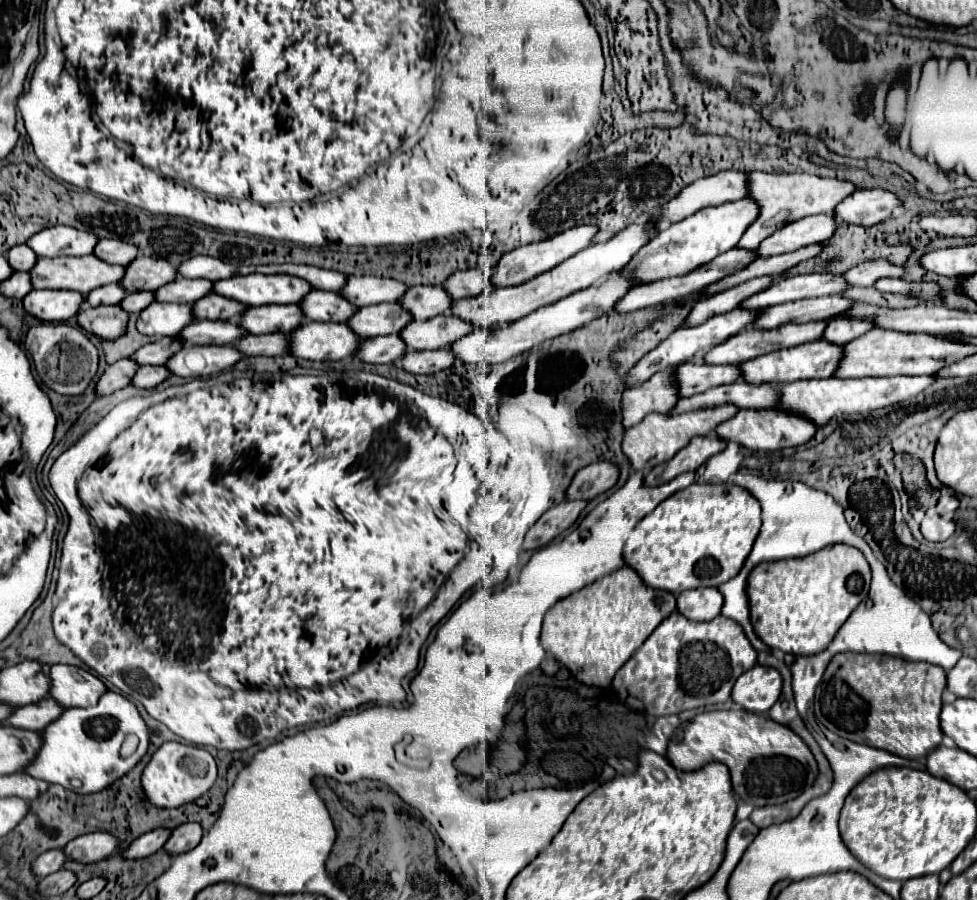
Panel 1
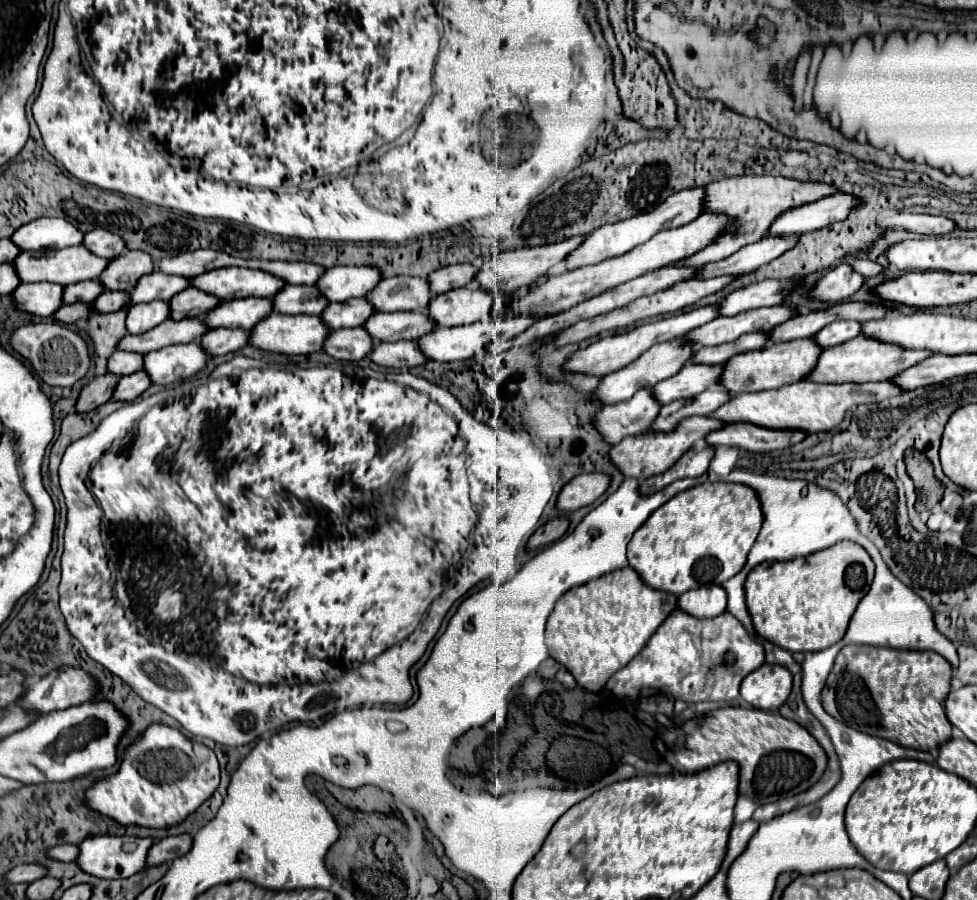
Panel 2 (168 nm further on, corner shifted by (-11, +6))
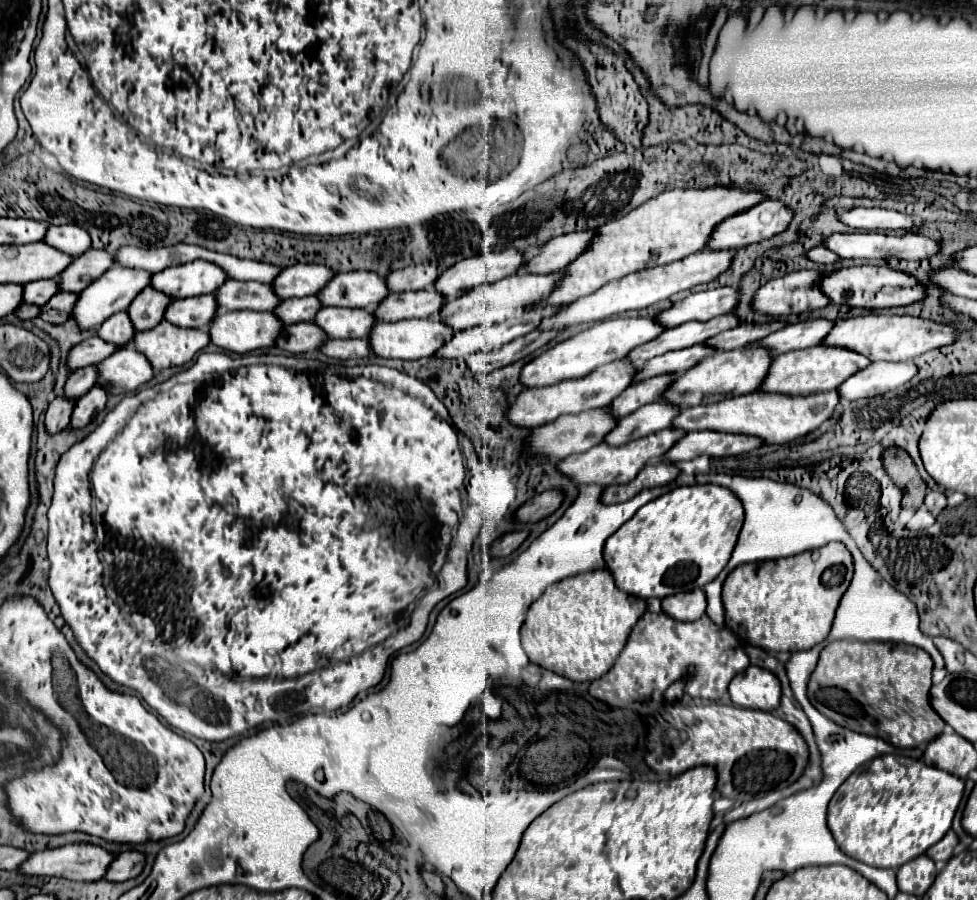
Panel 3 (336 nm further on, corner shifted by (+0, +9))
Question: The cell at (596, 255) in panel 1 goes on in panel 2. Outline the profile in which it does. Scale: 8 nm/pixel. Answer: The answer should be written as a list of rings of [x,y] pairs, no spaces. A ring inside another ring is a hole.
[[[462,287],[456,291],[436,295],[434,301],[430,303],[430,317],[438,325],[446,325],[446,327],[470,325],[476,321],[490,319],[490,311],[494,309],[494,303],[496,299],[488,295],[488,291]]]

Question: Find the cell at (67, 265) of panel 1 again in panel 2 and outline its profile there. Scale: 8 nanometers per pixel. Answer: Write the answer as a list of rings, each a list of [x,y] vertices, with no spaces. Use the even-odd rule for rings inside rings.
[[[84,245],[78,247],[66,247],[66,249],[40,249],[40,251],[22,251],[18,259],[14,261],[14,267],[20,275],[22,283],[38,283],[38,281],[48,281],[48,283],[58,283],[58,285],[70,285],[70,283],[80,283],[86,279],[98,279],[100,271],[108,267],[108,259],[102,259],[98,255],[92,255]]]

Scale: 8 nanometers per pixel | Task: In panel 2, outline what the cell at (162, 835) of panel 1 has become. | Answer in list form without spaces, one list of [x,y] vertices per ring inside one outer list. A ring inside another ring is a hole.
[[[112,835],[88,837],[80,845],[78,865],[82,871],[96,875],[96,877],[124,879],[124,877],[130,877],[130,875],[138,873],[140,869],[144,869],[148,851],[154,843],[156,843],[156,839],[152,839],[152,837],[128,837],[128,835],[124,835],[124,837],[112,837]]]

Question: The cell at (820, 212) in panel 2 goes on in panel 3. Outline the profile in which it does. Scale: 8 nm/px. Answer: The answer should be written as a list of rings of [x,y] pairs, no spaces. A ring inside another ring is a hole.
[[[763,200],[737,216],[729,216],[713,228],[713,240],[709,240],[707,250],[737,250],[753,242],[771,238],[777,232],[783,232],[791,222],[793,212],[775,200]]]

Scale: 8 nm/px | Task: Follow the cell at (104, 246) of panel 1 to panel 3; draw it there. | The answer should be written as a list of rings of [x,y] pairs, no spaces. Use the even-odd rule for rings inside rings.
[[[49,226],[49,232],[45,232],[45,240],[51,248],[57,248],[59,252],[65,252],[69,256],[81,256],[91,248],[89,234],[79,226]]]

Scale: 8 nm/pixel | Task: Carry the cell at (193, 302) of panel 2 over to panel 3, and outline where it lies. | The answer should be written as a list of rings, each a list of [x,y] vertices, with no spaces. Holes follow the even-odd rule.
[[[151,286],[141,290],[139,296],[133,300],[133,304],[129,304],[127,312],[129,312],[129,320],[133,320],[133,328],[135,330],[149,330],[155,324],[159,324],[163,320],[165,314],[165,306],[169,306],[171,298],[153,290]]]

